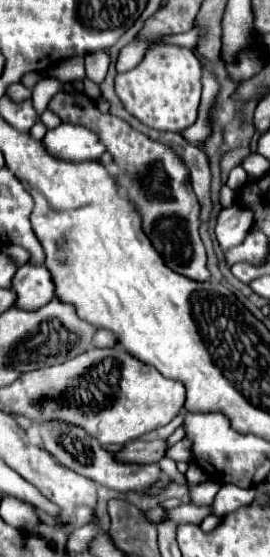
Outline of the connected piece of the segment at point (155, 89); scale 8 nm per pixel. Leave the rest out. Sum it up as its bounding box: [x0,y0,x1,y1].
[115,44,201,132]

